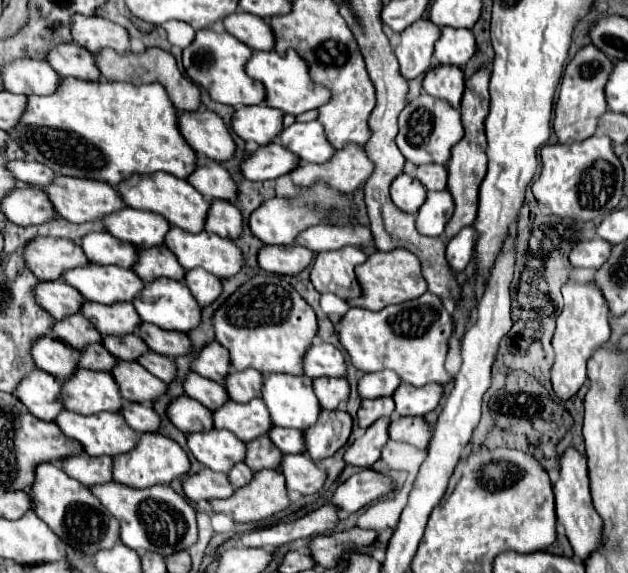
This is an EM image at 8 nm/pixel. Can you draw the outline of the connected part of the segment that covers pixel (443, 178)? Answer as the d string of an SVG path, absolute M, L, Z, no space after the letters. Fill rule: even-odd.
M425 164L425 166L419 166L417 168L417 174L415 174L423 186L427 190L443 190L447 188L447 168L441 166L441 164Z

